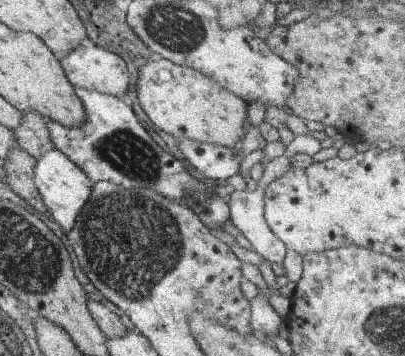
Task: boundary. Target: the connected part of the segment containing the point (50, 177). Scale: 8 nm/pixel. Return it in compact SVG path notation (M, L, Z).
M54 148L37 159L34 167L34 182L46 210L50 212L50 218L54 218L66 232L70 232L82 212L84 204L88 202L88 198L92 194L94 186L92 180L79 166L76 166L75 162L72 162L71 158Z

